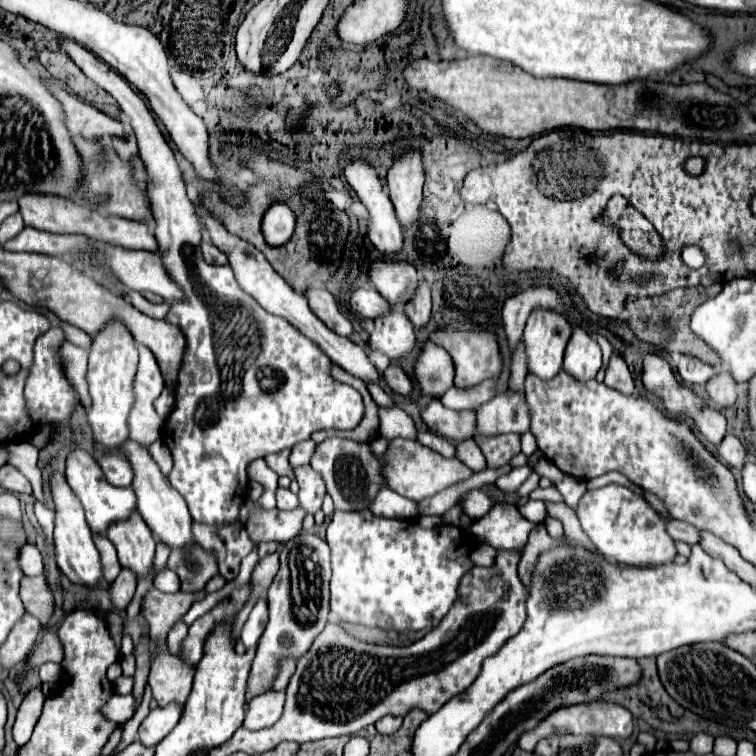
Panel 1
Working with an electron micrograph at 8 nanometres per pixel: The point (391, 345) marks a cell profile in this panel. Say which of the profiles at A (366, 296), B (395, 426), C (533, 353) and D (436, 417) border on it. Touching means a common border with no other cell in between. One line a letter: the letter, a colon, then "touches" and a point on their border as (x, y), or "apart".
A: touches (385, 314)
B: apart
C: apart
D: apart

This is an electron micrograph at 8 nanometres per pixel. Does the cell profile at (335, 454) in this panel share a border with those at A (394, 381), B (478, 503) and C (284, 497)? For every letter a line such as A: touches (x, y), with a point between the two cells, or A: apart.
A: apart
B: apart
C: apart

